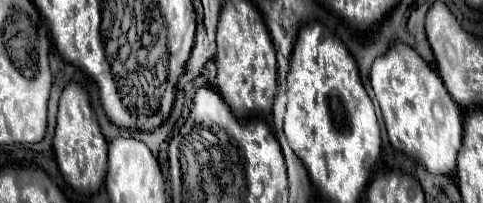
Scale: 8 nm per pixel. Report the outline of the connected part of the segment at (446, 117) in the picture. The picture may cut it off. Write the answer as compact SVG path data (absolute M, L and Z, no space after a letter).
M395 41L389 51L373 61L371 87L379 101L389 141L395 149L423 163L431 173L451 175L461 149L461 109L449 97L441 77L409 45Z

